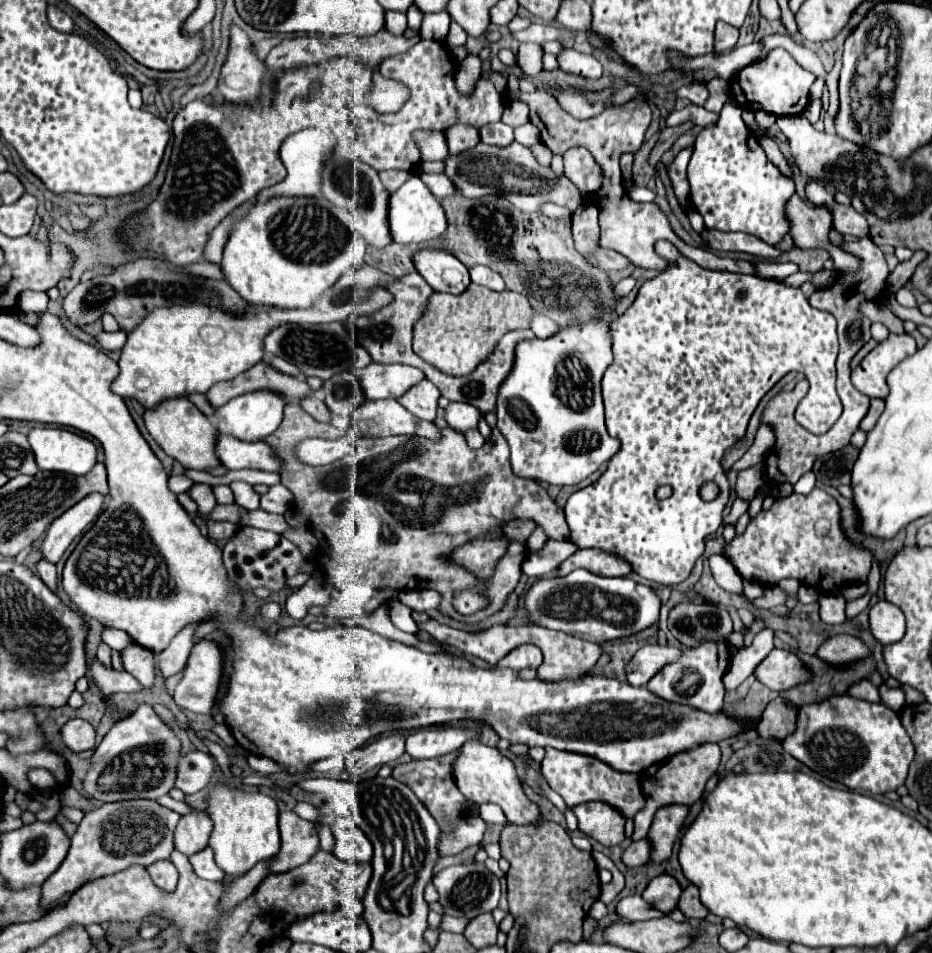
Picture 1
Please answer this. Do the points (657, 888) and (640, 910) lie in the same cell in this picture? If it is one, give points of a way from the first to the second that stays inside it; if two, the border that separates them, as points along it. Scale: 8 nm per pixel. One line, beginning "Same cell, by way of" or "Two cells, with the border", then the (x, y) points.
Two cells, with the border (641, 895), (652, 907), (654, 907), (654, 909), (661, 911), (663, 914)

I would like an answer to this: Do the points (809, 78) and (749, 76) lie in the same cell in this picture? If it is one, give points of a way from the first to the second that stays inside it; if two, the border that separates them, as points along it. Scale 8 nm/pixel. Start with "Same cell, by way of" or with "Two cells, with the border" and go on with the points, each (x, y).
Same cell, by way of (779, 78)

